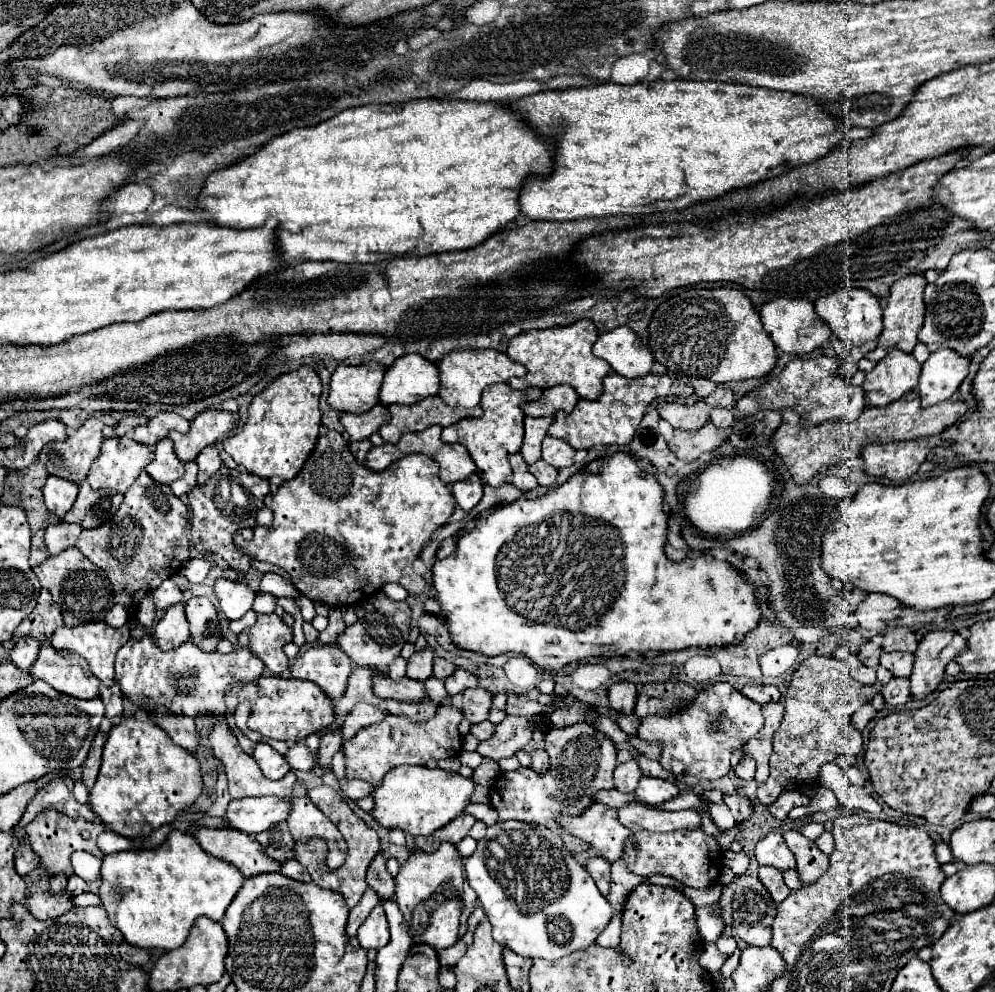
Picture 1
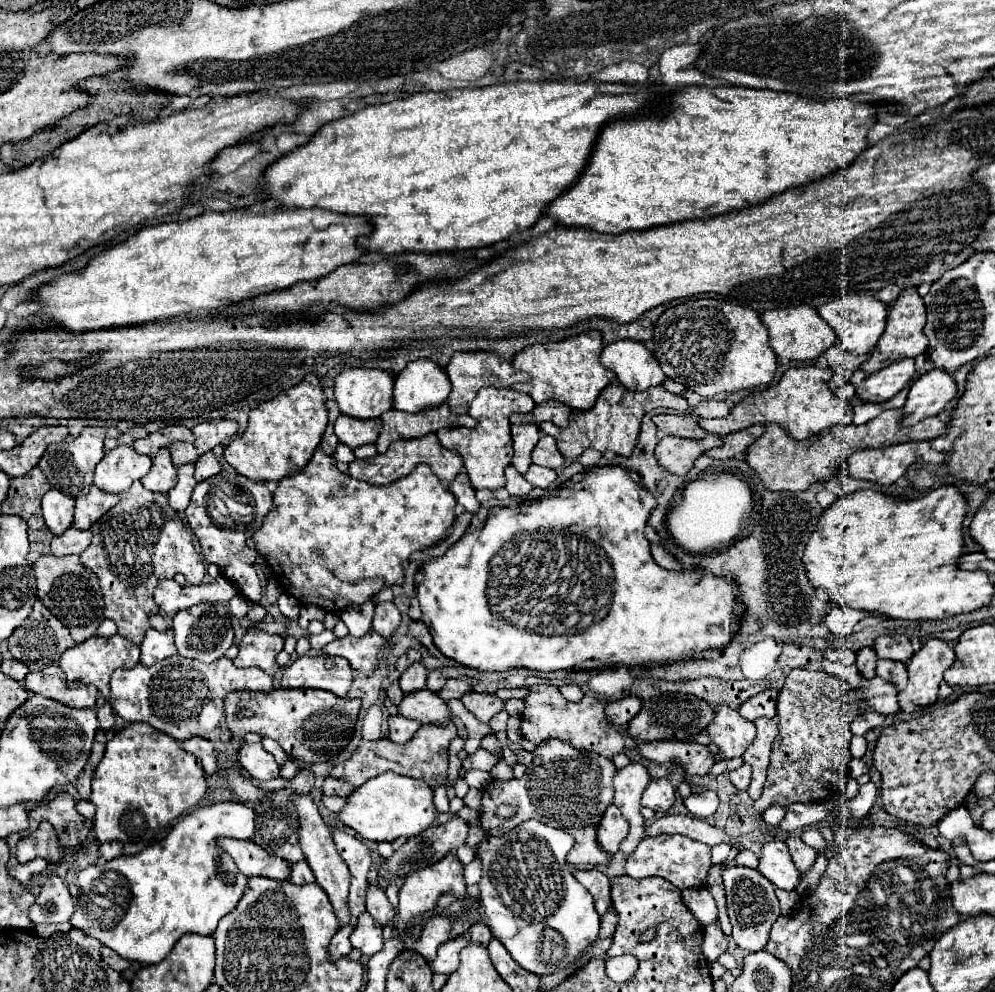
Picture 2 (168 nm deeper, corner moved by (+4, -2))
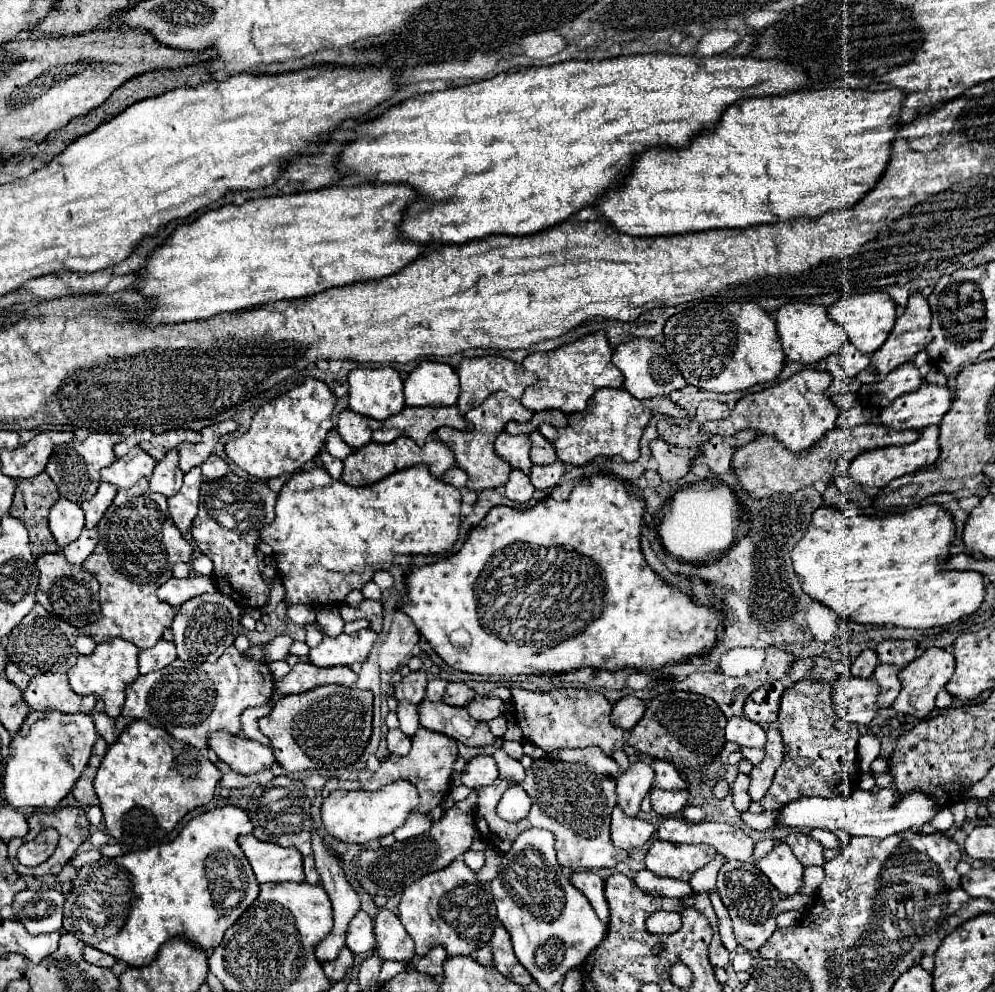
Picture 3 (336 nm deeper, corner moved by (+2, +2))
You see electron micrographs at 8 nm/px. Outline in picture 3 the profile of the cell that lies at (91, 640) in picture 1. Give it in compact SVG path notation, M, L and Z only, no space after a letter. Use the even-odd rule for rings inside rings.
M120 637L98 643L90 655L78 655L76 665L70 667L68 671L70 687L80 695L96 693L104 701L110 717L120 715L122 705L124 705L124 687L130 681L134 681L136 675L138 675L138 647Z

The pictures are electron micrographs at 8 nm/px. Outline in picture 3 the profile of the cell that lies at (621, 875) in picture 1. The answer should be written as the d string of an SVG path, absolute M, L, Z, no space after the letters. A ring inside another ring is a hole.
M644 761L632 763L616 781L616 791L618 791L618 803L622 811L630 817L634 817L640 811L640 803L644 795L652 789L652 779L654 779L654 769L652 765Z

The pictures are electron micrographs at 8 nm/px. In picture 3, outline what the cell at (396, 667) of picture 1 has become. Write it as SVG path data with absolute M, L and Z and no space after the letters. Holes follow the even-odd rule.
M404 701L404 703L400 703L400 705L398 705L396 715L398 715L398 719L400 719L400 729L412 737L412 735L416 733L416 729L420 727L416 707L414 707L414 705L410 705L408 701Z

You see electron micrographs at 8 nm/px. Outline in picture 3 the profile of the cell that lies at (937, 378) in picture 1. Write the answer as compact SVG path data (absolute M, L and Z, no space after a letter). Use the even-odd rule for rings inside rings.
M922 383L916 391L898 397L880 411L880 423L892 429L924 429L938 425L950 409L952 395L946 385Z

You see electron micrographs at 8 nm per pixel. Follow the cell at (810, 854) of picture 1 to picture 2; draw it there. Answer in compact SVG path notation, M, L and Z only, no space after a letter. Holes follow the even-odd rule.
M788 837L786 845L788 845L788 851L790 851L792 861L796 863L798 871L806 873L816 861L816 851L812 847L808 847L800 837Z

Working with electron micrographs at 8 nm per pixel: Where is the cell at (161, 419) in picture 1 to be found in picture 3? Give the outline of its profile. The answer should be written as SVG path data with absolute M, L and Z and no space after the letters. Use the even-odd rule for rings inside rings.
M174 429L174 431L164 431L160 435L154 435L152 441L142 441L140 447L152 455L154 459L162 459L166 455L166 451L178 447L180 443L198 443L200 441L200 433L198 431L188 431L188 429Z

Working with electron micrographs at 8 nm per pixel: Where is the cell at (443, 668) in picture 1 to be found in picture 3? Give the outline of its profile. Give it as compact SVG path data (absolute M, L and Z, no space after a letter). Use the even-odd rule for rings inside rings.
M430 679L428 681L428 689L426 689L426 699L430 701L440 701L442 695L444 695L444 689L446 689L446 681L444 679Z

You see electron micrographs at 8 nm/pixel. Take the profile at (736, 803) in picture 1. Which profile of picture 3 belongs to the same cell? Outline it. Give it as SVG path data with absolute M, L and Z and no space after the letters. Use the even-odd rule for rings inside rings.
M656 759L652 763L652 767L656 771L656 777L654 777L654 785L652 787L672 789L672 791L684 791L684 789L688 789L688 783L680 777L680 773L676 771L676 767L672 763Z

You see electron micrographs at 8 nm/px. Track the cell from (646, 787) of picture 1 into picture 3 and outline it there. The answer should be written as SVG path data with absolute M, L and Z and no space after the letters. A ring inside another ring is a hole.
M652 789L650 791L650 799L652 799L652 809L662 815L662 817L670 817L674 813L678 813L686 801L688 801L688 791L664 791L664 789Z

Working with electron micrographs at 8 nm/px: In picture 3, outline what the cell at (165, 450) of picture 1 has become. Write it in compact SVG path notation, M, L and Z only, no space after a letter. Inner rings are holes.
M170 449L164 459L160 459L150 477L150 491L172 497L182 487L182 471L178 467L178 451Z

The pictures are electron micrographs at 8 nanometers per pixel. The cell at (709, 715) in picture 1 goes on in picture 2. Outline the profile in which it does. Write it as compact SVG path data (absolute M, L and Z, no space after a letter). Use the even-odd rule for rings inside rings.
M720 705L716 707L716 717L708 727L712 743L716 743L726 759L742 757L742 753L752 745L756 737L756 727L752 721L744 719L736 709Z

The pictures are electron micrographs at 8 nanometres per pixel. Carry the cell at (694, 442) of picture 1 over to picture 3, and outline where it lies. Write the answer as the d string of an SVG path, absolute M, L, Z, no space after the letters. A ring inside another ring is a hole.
M660 437L650 443L652 457L658 463L658 475L664 481L674 481L684 477L690 471L692 459L698 455L698 449L688 449L688 447L674 447L664 443Z

